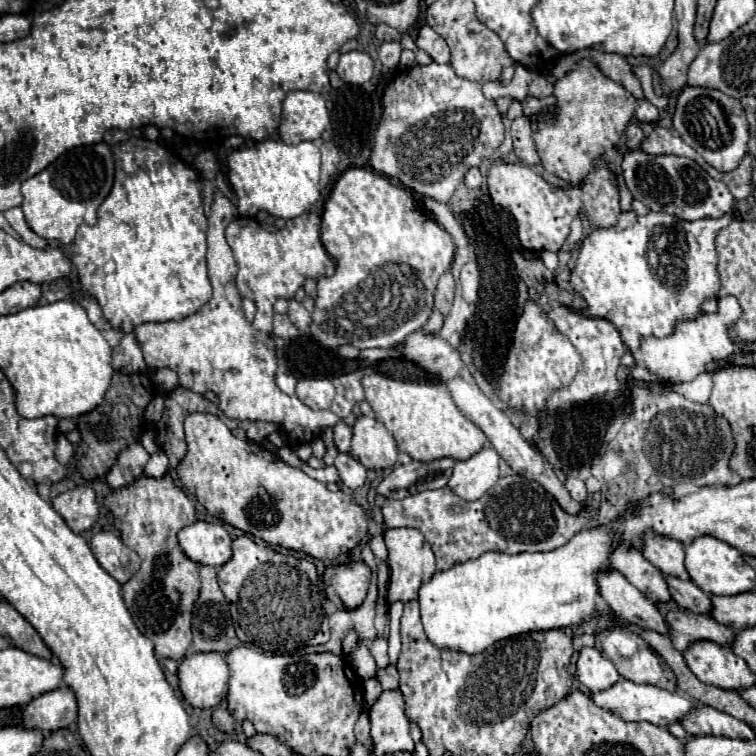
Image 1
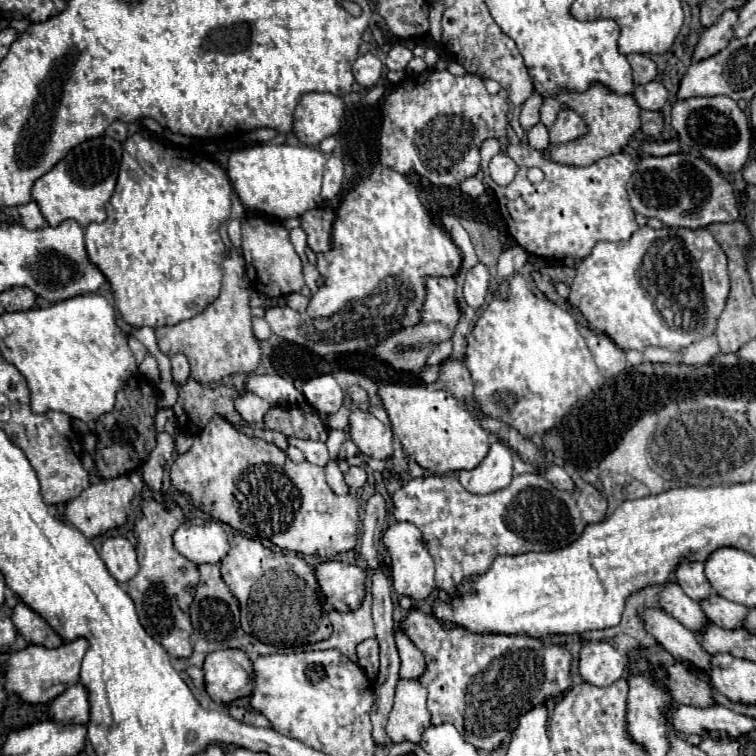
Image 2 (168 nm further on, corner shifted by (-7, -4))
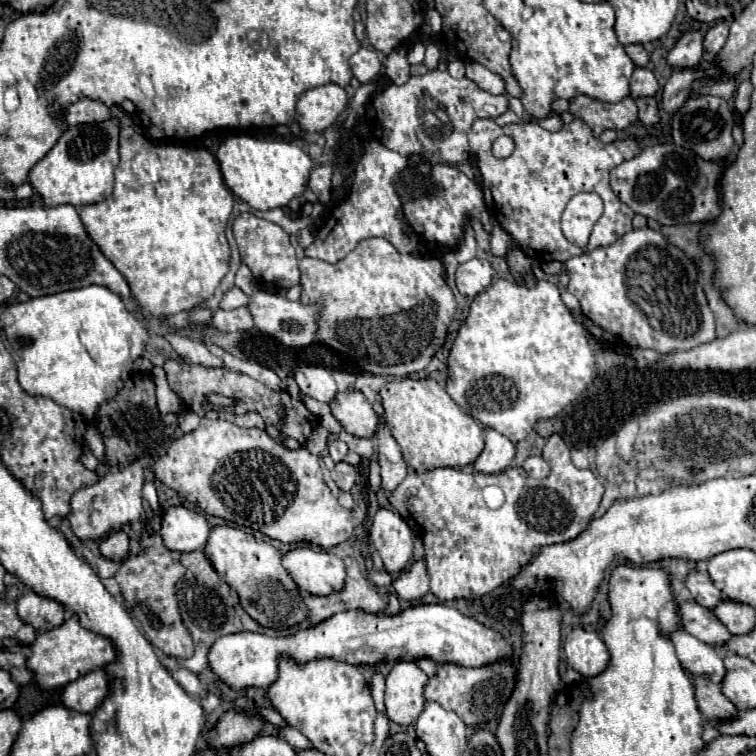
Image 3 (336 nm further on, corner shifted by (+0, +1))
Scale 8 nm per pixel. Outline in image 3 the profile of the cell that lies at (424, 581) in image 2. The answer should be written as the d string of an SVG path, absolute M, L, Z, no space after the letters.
M378 509L370 529L370 541L390 575L402 573L414 557L414 539L408 523L392 509Z

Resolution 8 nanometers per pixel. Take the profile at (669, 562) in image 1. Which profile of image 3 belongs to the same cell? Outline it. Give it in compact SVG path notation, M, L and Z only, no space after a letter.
M698 569L690 571L684 579L684 585L686 589L692 593L694 601L708 607L708 609L714 609L720 601L722 601L722 593L720 589L714 587L712 579L706 575L706 573L700 573Z

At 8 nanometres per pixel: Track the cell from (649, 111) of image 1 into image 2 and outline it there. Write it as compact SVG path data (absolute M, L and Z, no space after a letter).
M647 82L639 84L633 92L633 98L643 110L661 110L667 102L667 90L661 82Z

